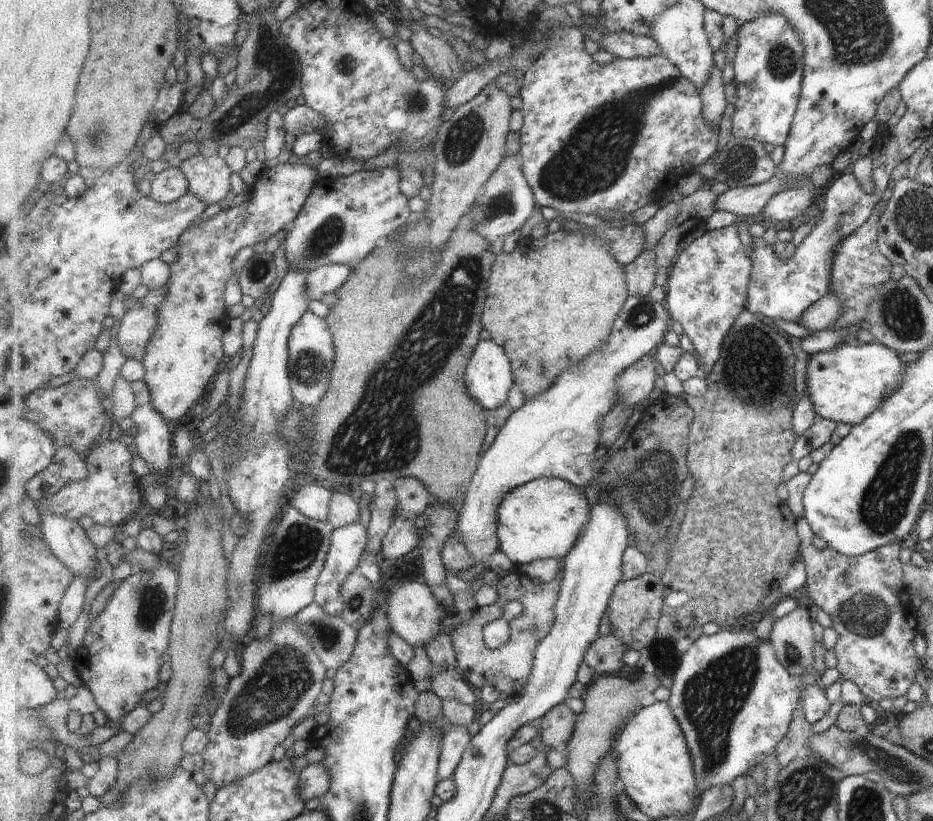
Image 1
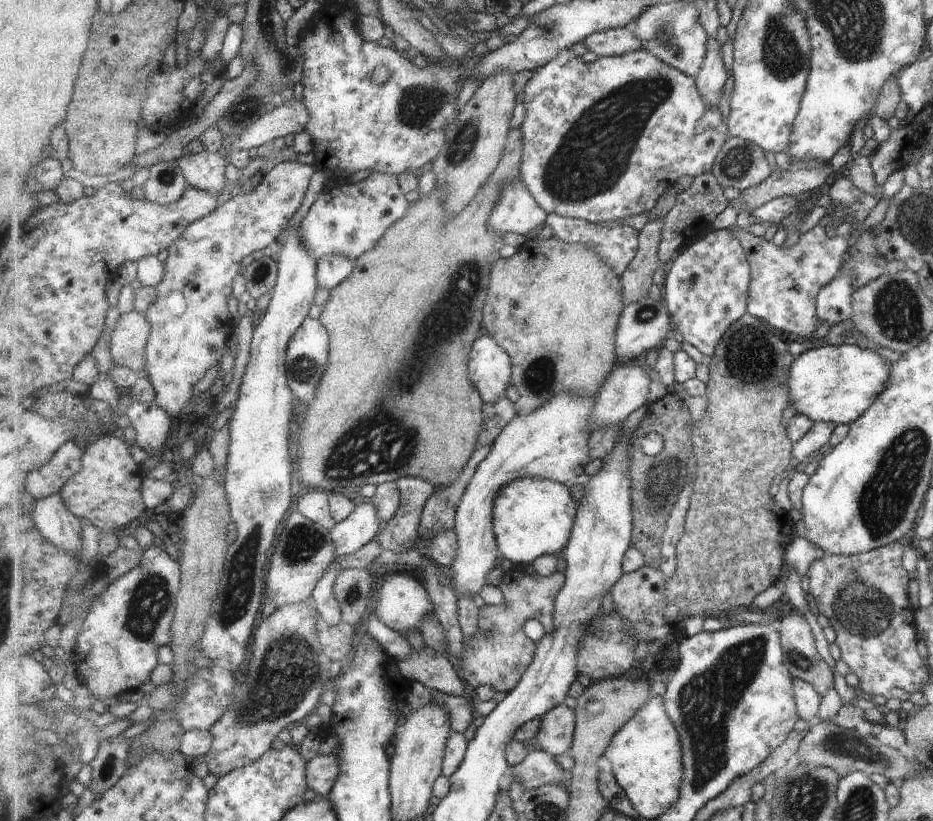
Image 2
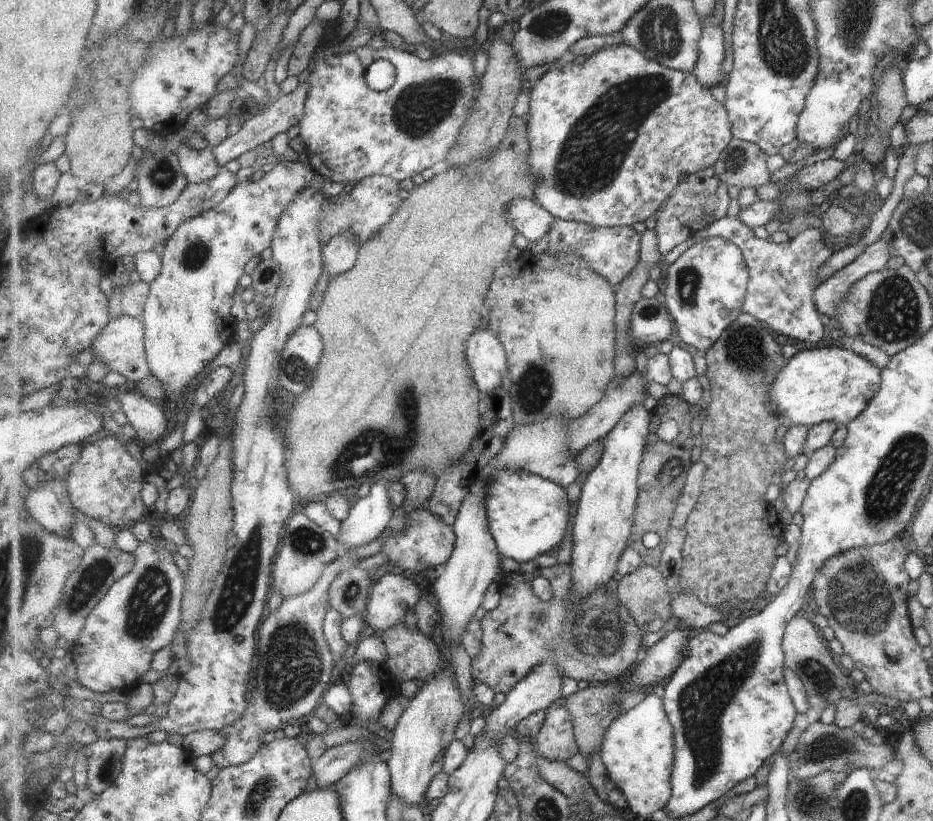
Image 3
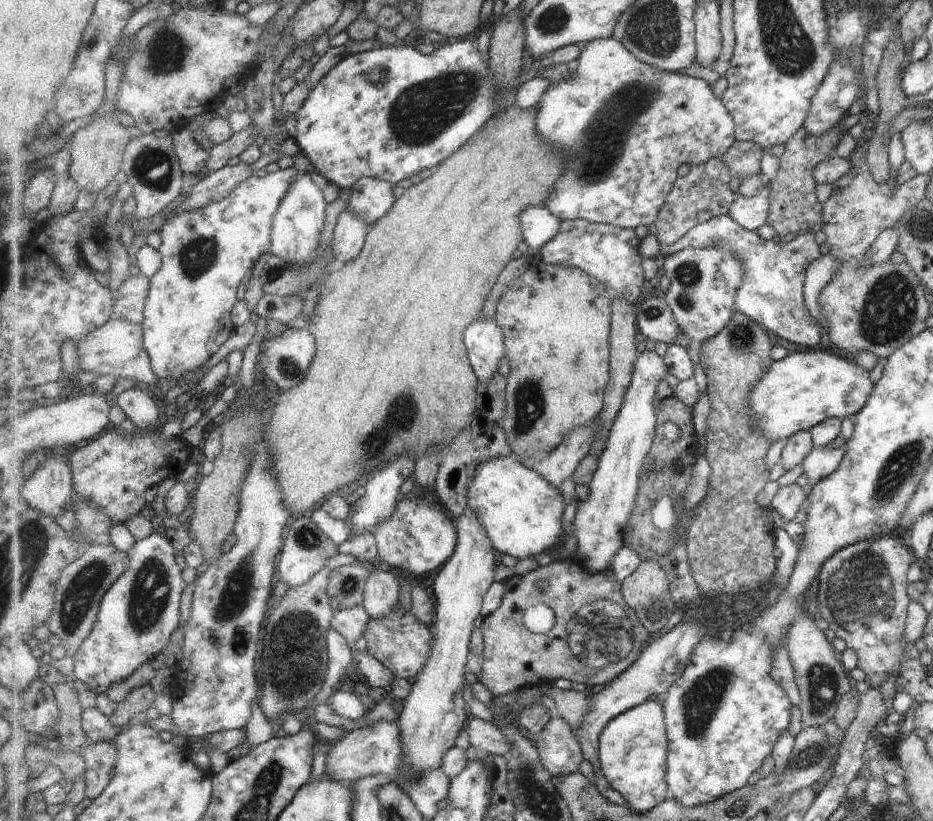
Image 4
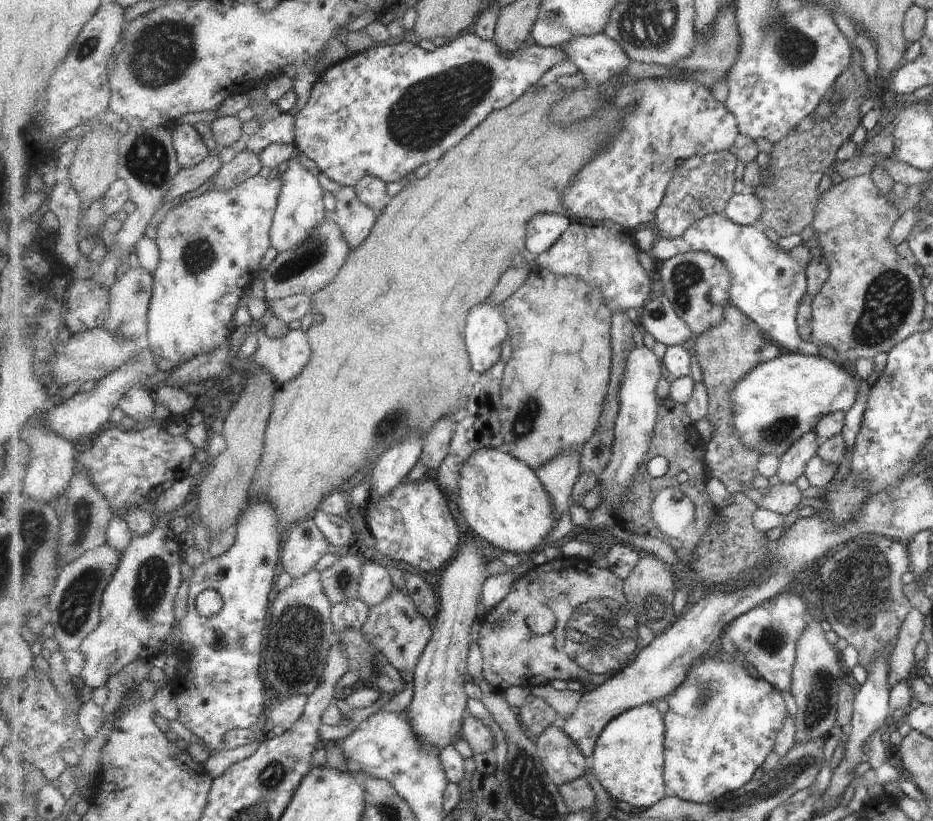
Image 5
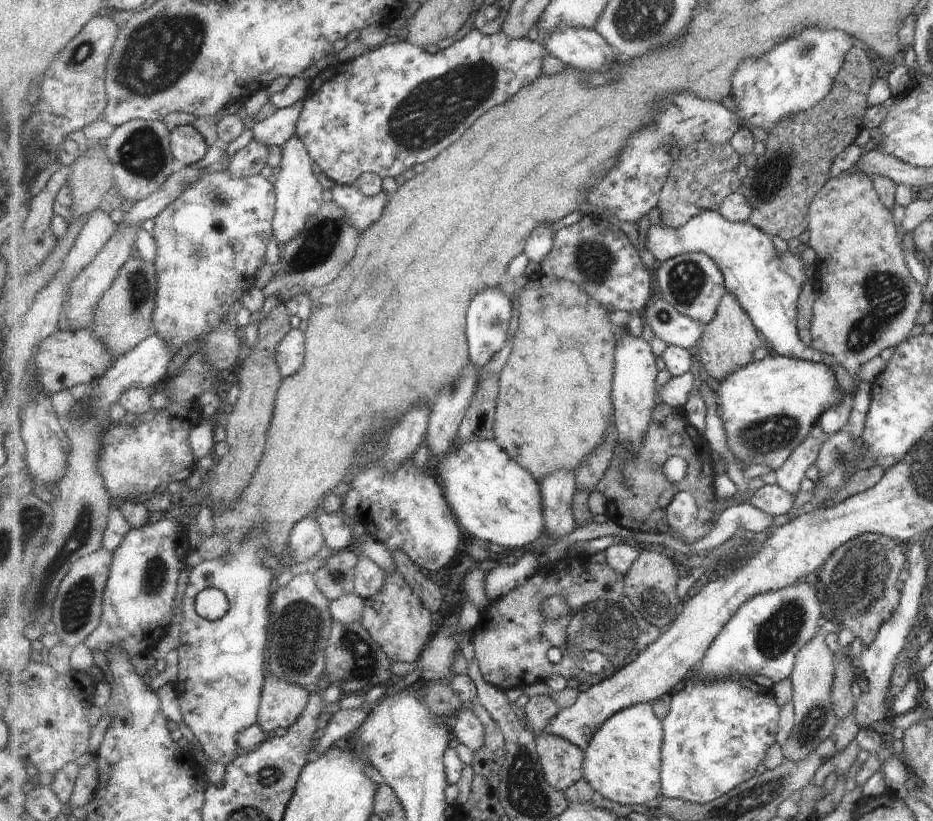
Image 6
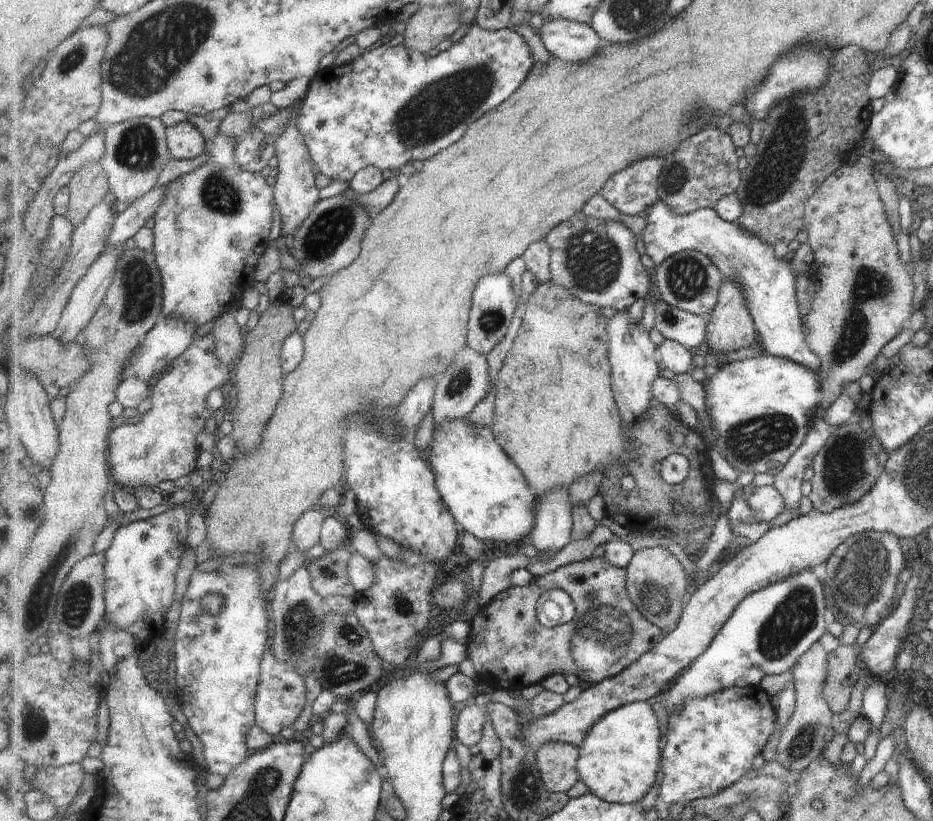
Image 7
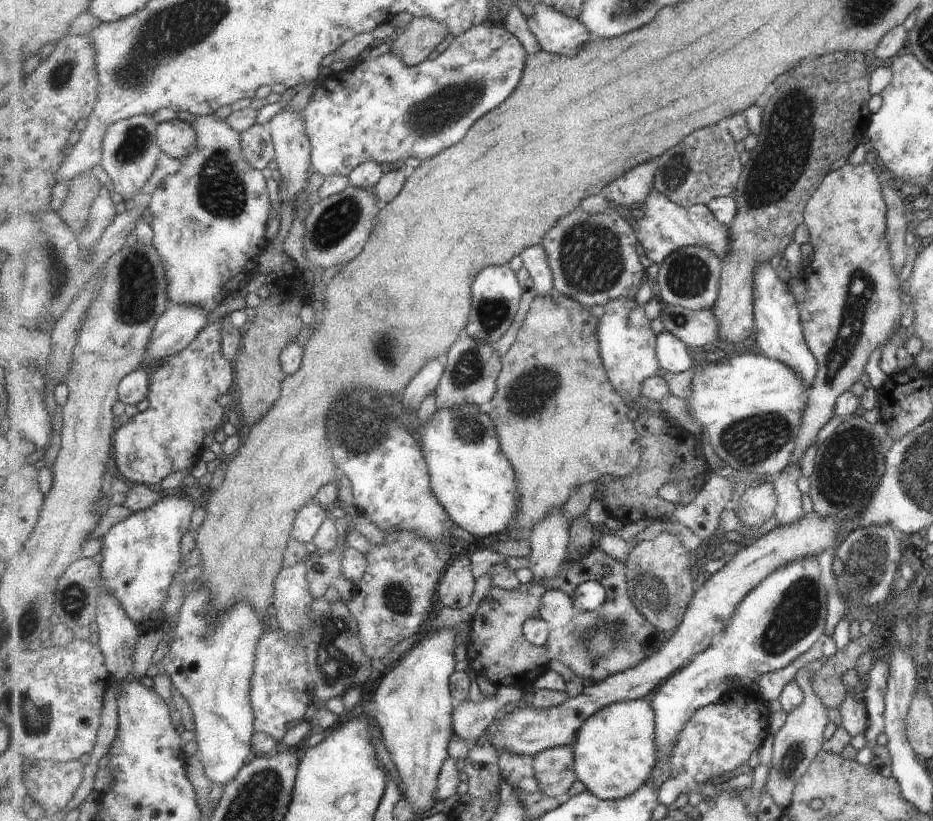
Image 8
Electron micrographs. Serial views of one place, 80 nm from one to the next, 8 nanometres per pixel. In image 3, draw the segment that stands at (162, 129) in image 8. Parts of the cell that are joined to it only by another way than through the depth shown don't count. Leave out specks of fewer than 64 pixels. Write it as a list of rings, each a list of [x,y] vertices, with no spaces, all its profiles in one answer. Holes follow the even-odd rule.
[[[183,145],[178,150],[178,155],[183,172],[191,183],[199,184],[213,180],[223,168],[218,163],[211,146],[195,150]]]

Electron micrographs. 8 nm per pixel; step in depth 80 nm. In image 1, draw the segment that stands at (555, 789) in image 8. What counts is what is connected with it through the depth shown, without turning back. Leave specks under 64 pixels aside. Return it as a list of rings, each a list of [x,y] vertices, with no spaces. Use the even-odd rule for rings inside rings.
[[[559,704],[537,723],[540,727],[538,738],[553,750],[561,744],[567,747],[575,732],[577,718],[567,704]]]

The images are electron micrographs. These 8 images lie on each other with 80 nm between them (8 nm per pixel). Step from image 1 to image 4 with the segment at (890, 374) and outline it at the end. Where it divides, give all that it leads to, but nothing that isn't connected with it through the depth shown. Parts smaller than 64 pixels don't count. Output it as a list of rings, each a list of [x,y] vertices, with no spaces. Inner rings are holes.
[[[828,349],[790,352],[765,373],[752,390],[752,417],[761,432],[770,440],[788,439],[799,431],[807,431],[825,419],[857,415],[872,391],[869,373],[855,361],[839,357]]]

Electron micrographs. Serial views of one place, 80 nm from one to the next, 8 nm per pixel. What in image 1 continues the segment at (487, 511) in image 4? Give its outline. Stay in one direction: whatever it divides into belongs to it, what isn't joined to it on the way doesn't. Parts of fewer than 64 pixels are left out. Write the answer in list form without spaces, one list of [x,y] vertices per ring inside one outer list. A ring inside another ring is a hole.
[[[542,477],[509,492],[501,502],[499,512],[497,534],[500,550],[514,566],[531,564],[545,558],[553,558],[562,563],[589,524],[592,505],[583,490],[571,482]]]

